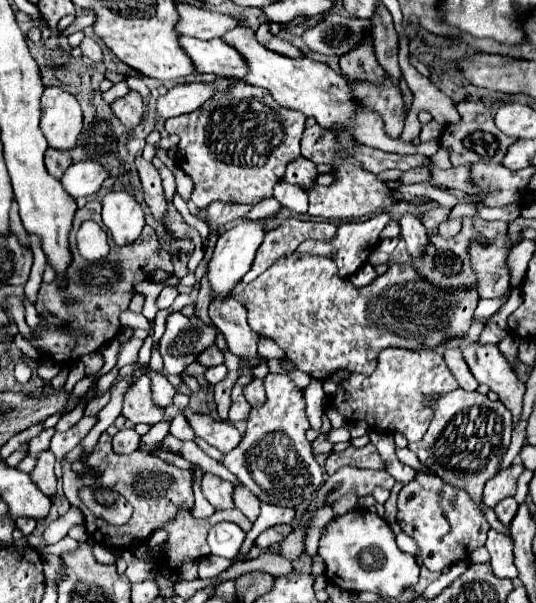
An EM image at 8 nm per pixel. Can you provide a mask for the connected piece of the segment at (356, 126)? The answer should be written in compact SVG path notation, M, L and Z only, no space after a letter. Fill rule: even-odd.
M233 28L233 32L225 32L225 36L221 36L221 40L225 40L229 46L233 46L233 48L237 48L237 52L241 52L245 64L249 66L249 74L245 74L245 82L269 90L271 96L281 106L301 110L305 116L313 116L319 126L323 126L323 128L333 128L333 126L335 128L349 128L357 142L371 146L371 148L379 148L383 152L423 154L423 156L433 156L437 152L439 142L435 142L435 140L419 144L415 148L413 144L401 142L401 138L397 138L397 140L389 138L383 130L383 122L381 122L379 114L373 110L363 110L363 108L355 106L353 94L349 92L343 76L335 74L327 64L315 62L307 56L289 58L283 54L277 54L277 52L265 48L263 44L259 44L255 38L255 32L249 28Z

